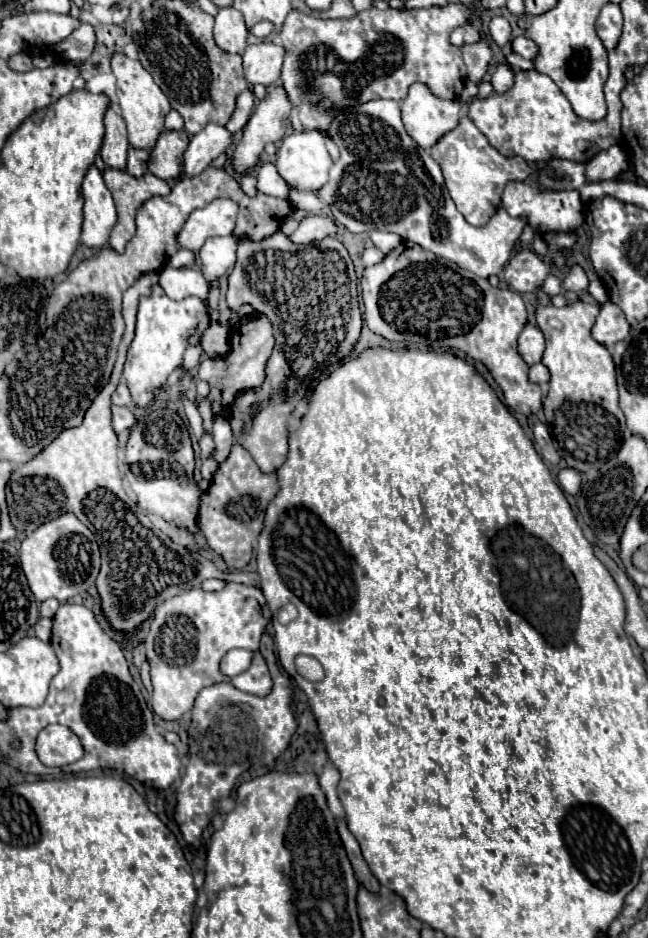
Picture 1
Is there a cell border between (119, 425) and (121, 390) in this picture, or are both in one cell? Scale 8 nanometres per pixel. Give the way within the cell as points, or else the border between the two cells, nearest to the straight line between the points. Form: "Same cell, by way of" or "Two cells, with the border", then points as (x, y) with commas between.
Two cells, with the border (111, 404), (132, 408)

